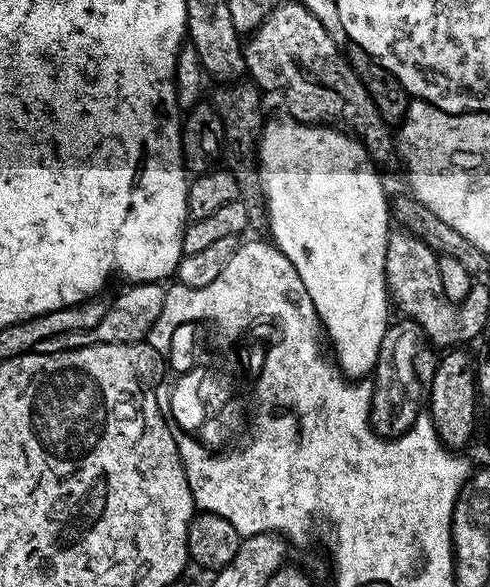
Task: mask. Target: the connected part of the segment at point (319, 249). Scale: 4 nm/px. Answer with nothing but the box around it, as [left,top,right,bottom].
[258,117,390,381]

